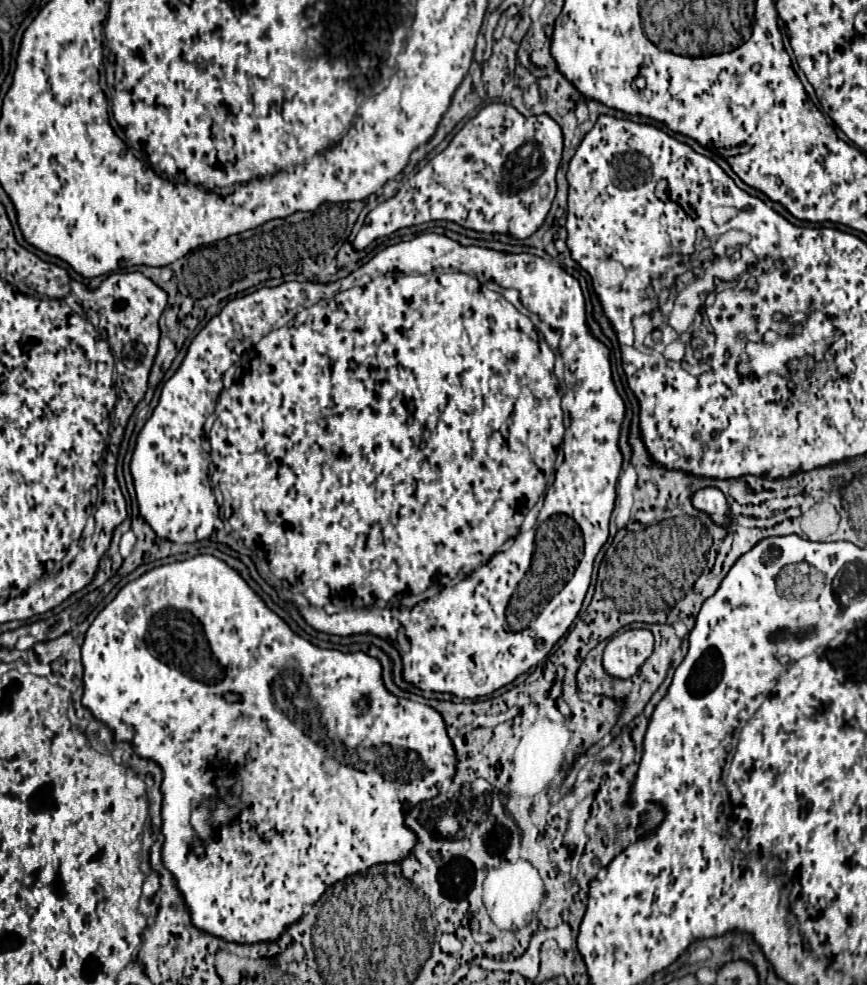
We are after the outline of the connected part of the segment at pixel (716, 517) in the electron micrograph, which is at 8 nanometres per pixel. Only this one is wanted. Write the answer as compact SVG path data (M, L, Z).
M713 486L701 488L691 496L691 502L697 510L707 512L713 518L713 522L717 522L717 524L727 524L729 522L727 498L723 496L723 492L719 488L713 488Z

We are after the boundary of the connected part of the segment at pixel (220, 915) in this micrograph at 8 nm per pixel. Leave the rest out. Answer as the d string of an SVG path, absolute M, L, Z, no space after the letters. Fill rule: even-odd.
M199 554L189 560L157 566L145 572L143 576L139 576L137 580L129 582L127 586L123 586L113 598L113 602L109 602L97 614L97 618L85 632L81 656L83 656L83 666L85 666L83 706L87 706L97 720L105 722L113 730L115 740L131 742L137 756L151 758L163 768L163 782L161 782L161 792L163 792L161 832L165 834L165 844L161 852L163 864L173 872L177 886L185 898L185 904L191 912L193 924L201 928L203 932L219 936L227 942L249 944L255 940L275 940L289 924L297 922L303 916L303 904L317 902L319 896L337 880L343 880L345 876L353 872L361 872L373 864L395 862L407 856L417 840L413 832L409 832L403 826L405 812L413 808L415 804L419 804L421 800L429 800L437 796L441 790L441 784L453 776L453 768L455 768L453 746L445 732L445 722L437 710L433 710L427 704L419 704L419 702L389 694L381 680L379 660L363 652L343 654L339 650L323 650L299 638L297 634L293 634L291 628L273 610L269 610L265 602L247 586L247 582L239 576L237 570L229 568L223 560L211 554ZM289 680L295 680L295 688L297 692L301 690L301 698L297 694L291 700L289 696L291 684L287 684ZM325 758L333 758L339 764L339 770L335 774L325 772L323 768ZM229 772L235 774L233 794L241 800L243 808L237 818L231 818L223 826L215 826L211 836L207 836L205 852L197 854L191 848L193 840L197 838L197 832L189 824L189 818L201 806L203 800L209 800L213 794L217 794L215 778ZM341 796L347 796L347 806L341 804ZM337 826L341 826L339 828L341 832L345 826L347 838L343 838L343 834L337 836Z

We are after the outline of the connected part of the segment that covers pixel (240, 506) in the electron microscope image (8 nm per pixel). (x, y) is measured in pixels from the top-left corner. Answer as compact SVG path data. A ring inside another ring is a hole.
M425 232L425 234L419 234L419 236L415 236L415 238L413 238L413 240L407 240L407 242L399 242L399 244L393 244L393 246L387 246L387 248L383 248L383 250L381 250L381 252L377 252L377 254L375 254L375 256L373 256L373 258L371 258L371 260L369 260L369 262L367 262L367 264L363 264L363 266L361 266L361 268L357 268L357 270L355 270L355 272L351 272L351 274L349 274L349 276L347 276L347 278L341 278L341 280L337 280L337 282L329 282L329 284L321 284L321 282L283 282L283 284L279 284L279 286L275 286L275 288L259 288L259 290L255 290L255 292L251 292L251 294L247 294L247 296L239 296L239 298L233 298L233 300L229 300L229 302L227 302L227 304L225 304L225 308L223 308L223 310L221 310L221 312L219 312L219 314L217 314L217 316L215 316L215 318L211 318L211 320L209 320L209 322L207 322L207 326L205 326L205 328L203 328L203 330L201 330L201 332L199 332L199 334L197 334L197 336L195 336L195 338L193 338L193 342L191 342L191 344L189 344L189 350L187 350L187 356L185 356L185 358L183 358L183 362L181 362L181 366L179 366L179 368L177 368L177 372L175 372L175 374L173 374L173 376L171 376L171 378L169 378L169 380L167 380L167 382L165 382L165 386L163 386L163 390L161 390L161 396L159 396L159 404L157 404L157 408L155 408L155 410L153 410L153 414L151 414L151 418L149 418L149 420L147 420L147 422L145 422L145 426L143 426L143 428L141 428L141 432L139 432L139 436L137 436L137 444L135 444L135 450L133 450L133 458L131 458L131 476L133 476L133 482L135 482L135 492L137 492L137 502L139 502L139 512L141 512L141 516L143 516L143 520L145 520L145 522L147 522L147 524L149 524L149 526L151 526L151 528L153 528L153 530L155 530L155 534L157 534L157 536L159 536L159 538L165 538L165 540L171 540L171 542L175 542L175 544L187 544L187 542L197 542L197 540L213 540L213 542L221 542L221 544L227 544L227 534L225 534L225 532L221 532L221 518L219 518L219 512L217 512L217 500L213 500L213 490L211 490L211 488L209 488L209 480L205 480L205 476L209 476L209 466L211 466L211 462L213 462L213 466L215 466L215 470L213 470L213 476L211 476L211 480L210 480L210 483L211 483L211 484L212 484L212 482L213 482L213 484L217 484L217 486L219 486L219 488L221 488L221 492L223 492L223 516L225 516L225 520L227 520L227 522L229 522L229 526L231 526L231 528L233 528L233 530L231 530L231 534L233 534L233 538L237 538L237 540L239 540L239 544L241 544L241 548L243 548L243 550L261 550L261 554L263 554L263 558L265 558L265 560L267 560L267 564L269 564L269 570L271 570L271 574L275 574L275 576L277 576L277 578L279 578L279 580L281 580L281 582L283 582L283 584L285 584L285 586L287 586L287 588L289 588L289 590L291 590L291 592L301 592L301 594L303 594L303 596L305 596L305 598L307 598L307 600L309 600L309 604L311 604L311 605L309 605L309 606L308 606L308 607L306 607L306 608L305 608L305 609L304 609L304 610L301 610L301 615L302 615L302 617L303 617L303 618L304 618L304 620L305 620L305 621L306 621L306 622L307 622L307 623L308 623L308 624L309 624L309 626L311 626L311 627L313 627L313 628L315 628L315 630L319 630L319 632L325 632L325 634L337 634L337 636L353 636L353 634L369 634L369 632L371 632L371 634L373 634L373 636L379 636L379 638L383 638L383 640L389 640L389 642L391 642L391 644L397 644L397 636L399 636L399 626L401 626L401 628L403 628L403 636L405 636L405 640L407 640L407 646L405 646L405 650L401 650L401 652L399 652L399 656L401 656L401 662L403 662L403 680L405 680L405 682L409 682L409 684L413 684L413 686L417 686L417 688L421 688L421 690L431 690L431 692L449 692L449 694L455 694L455 696L457 696L457 697L458 697L458 698L460 698L460 699L462 699L462 700L464 700L464 699L474 699L474 698L481 698L481 697L484 697L484 696L489 696L489 694L493 694L493 692L495 692L495 690L499 690L499 688L503 688L503 686L507 686L507 684L509 684L509 682L513 682L513 680L515 680L515 678L517 678L517 676L521 676L521 674L523 674L523 672L527 672L527 670L529 670L529 668L531 668L531 666L537 666L537 664L539 664L539 662L541 662L541 660L543 660L543 658L545 658L545 656L547 656L547 654L549 654L549 652L551 652L551 648L553 648L553 644L555 644L555 642L557 642L557 640L559 640L559 638L561 638L561 636L563 636L563 634L565 634L565 632L567 632L567 628L569 628L569 626L571 626L571 622L573 622L573 620L575 620L575 618L577 618L577 614L579 614L579 610L581 610L581 604L583 604L583 598L585 598L585 596L586 596L586 593L587 593L587 591L588 591L588 588L589 588L589 586L590 586L590 584L591 584L591 572L593 572L593 562L595 562L595 556L597 556L597 554L599 554L599 550L601 550L601 546L603 546L603 544L605 544L605 542L607 542L607 538L609 538L609 518L611 518L611 512L613 512L613 506L615 506L615 486L617 486L617 478L619 478L619 472L621 472L621 464L623 464L623 454L621 454L621 450L619 450L619 432L621 432L621 424L623 424L623 418L625 418L625 402L623 402L623 398L621 398L621 396L619 396L619 392L617 392L617 388L615 388L615 384L613 384L613 376L611 376L611 364L609 364L609 348L607 348L607 346L605 346L605 344L603 344L603 342L599 342L599 340L597 340L597 338L595 338L595 336L593 336L593 334L591 334L591 330L589 330L589 326L587 326L587 318L585 318L585 298L583 298L583 292L581 292L581 286L579 286L579 282L577 282L577 280L575 280L575 278L573 278L573 276L571 276L571 274L567 274L567 272L565 272L565 270L563 270L563 268L561 268L561 266L555 266L555 264L551 264L551 262L549 262L549 260L545 260L545 258L539 258L539 256L535 256L535 254L529 254L529 252L519 252L519 254L511 254L511 252L503 252L503 250L491 250L491 248L483 248L483 246L461 246L461 244L459 244L459 242L455 242L455 240L451 240L451 238L449 238L449 236L445 236L445 234L435 234L435 232ZM475 274L485 274L485 278L487 278L487 280L493 280L493 282L492 282L492 281L488 281L488 282L487 282L487 283L485 283L485 284L486 284L486 286L483 286L483 284L481 284L481 282L479 282L479 278L477 278L477 276L475 276ZM519 296L521 296L521 302L523 302L523 306L525 306L525 308L527 308L527 310L533 310L533 314L537 314L537 316L541 316L541 318L545 318L545 320L547 320L547 323L546 323L546 322L544 322L544 321L543 321L543 320L541 320L541 319L538 319L538 318L537 318L537 317L536 317L536 316L534 316L534 315L532 315L532 316L531 316L531 317L532 317L532 321L533 321L533 322L531 322L531 318L529 318L529 316L525 316L525 314L521 314L521 312L519 312L519 306L522 306L522 305L521 305L521 303L520 303L520 300L519 300ZM558 344L559 344L559 354L561 354L561 358L563 358L563 362L555 362L555 352L553 352L553 350L555 350L555 351L556 351L556 350L557 350L557 349L558 349ZM239 362L245 362L245 366L244 366L244 365L241 365L241 366L238 366L238 367L237 367L237 369L236 369L236 372L235 372L235 376L233 376L233 384L231 384L231 386L229 386L229 388L223 388L223 380L221 380L221 378L223 378L223 372L225 372L225 370L227 370L227 368L229 368L229 366L235 366L235 364L239 364ZM565 384L566 384L566 385L567 385L567 386L568 386L568 387L567 387L567 392L566 392L566 394L565 394L565 395L564 395L564 396L563 396L563 398L562 398L562 403L563 403L563 405L564 405L564 406L566 406L566 407L567 407L567 411L564 411L564 413L565 413L565 414L564 414L564 417L563 417L563 410L561 410L561 392L559 392L559 389L560 389L560 390L563 390L563 389L566 389L566 385L565 385ZM203 424L205 424L205 425L204 425L204 432L205 432L205 434L208 434L208 433L209 433L209 442L208 442L208 440L207 440L207 439L206 439L206 438L205 438L205 439L204 439L204 441L203 441L203 444L202 444L202 447L203 447L203 449L204 449L204 450L205 450L205 451L206 451L206 452L208 452L208 453L210 453L210 452L211 452L211 460L209 460L209 454L205 454L205 452L203 452L203 450L197 450L197 442L199 442L199 440L201 440L201 436L203 436ZM559 448L563 448L563 450L565 450L565 460L563 460L563 464L561 464L561 468L557 468L557 472L555 472L555 470L553 470L553 468L555 468L555 460L557 460L557 452L559 452ZM541 494L545 494L545 502L544 502L544 506L543 506L543 510L542 510L542 511L543 511L543 512L541 512L541 513L540 513L540 515L539 515L539 517L538 517L538 520L537 520L537 528L533 528L533 530L535 530L535 532L537 532L537 548L535 548L535 552L533 552L533 564L531 564L531 550L533 550L533 542L535 542L535 532L533 532L533 540L525 540L525 536L517 536L517 532L519 532L519 528L521 528L521 524L523 524L523 520L525 520L525 516L527 516L527 512L529 512L529 510L531 510L531 508L533 508L533 506L535 506L535 498L541 498ZM581 532L583 532L583 536L585 536L585 554L583 554L583 560L581 560L581 554L579 554L579 546L581 546L581 544L579 544L579 542L581 542L581 540L583 540L583 536L581 536ZM509 538L513 538L513 546L511 546L511 548L509 548L509 550L505 550L505 552L501 552L501 546L503 546L503 544L505 544L505 542L507 542L507 540L509 540ZM429 590L435 590L435 594L433 594L433 596L431 596L431 598L427 598L427 600L421 600L421 602L419 602L419 604L415 604L415 606L413 606L413 608L403 608L403 606L401 606L401 608L397 608L397 606L399 606L399 604L401 604L401 600L403 600L403 598L407 598L407 596L411 596L411 594L415 594L415 592L417 592L417 594L423 594L423 592L429 592ZM333 602L335 602L335 604L337 604L337 608L339 608L339 612L337 612L337 614L332 614L332 615L329 615L329 614L327 614L327 613L326 613L326 612L325 612L325 610L323 610L323 606L327 606L327 604L333 604ZM531 604L539 604L539 614L541 614L541 616L539 616L539 614L531 614Z

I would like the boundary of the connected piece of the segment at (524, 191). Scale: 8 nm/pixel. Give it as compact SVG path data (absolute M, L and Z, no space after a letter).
M493 102L487 104L475 118L471 118L461 132L451 140L451 144L427 162L415 176L411 176L405 186L389 200L379 204L365 218L363 228L359 230L353 246L357 250L369 246L375 238L389 236L391 232L429 222L429 220L453 220L465 228L477 232L499 232L511 234L519 240L531 236L545 220L551 202L555 198L555 174L563 156L563 134L559 124L547 116L523 116L509 104Z

